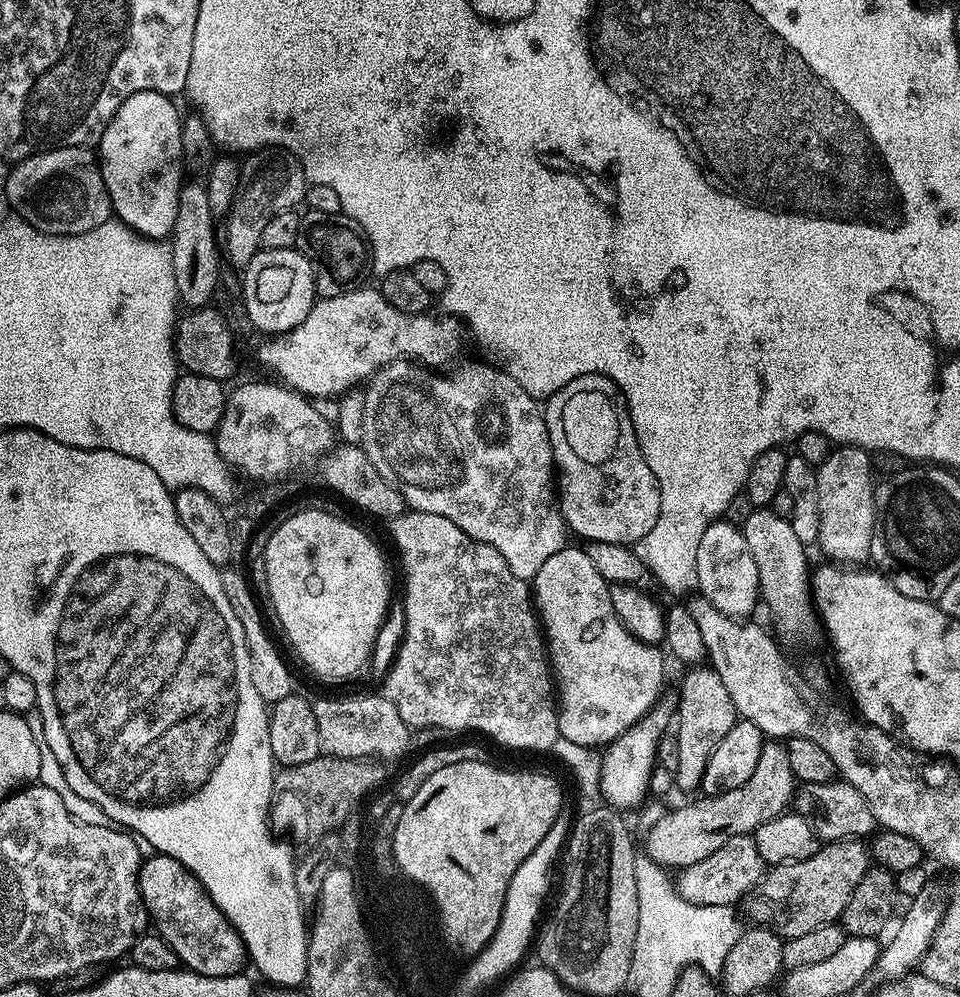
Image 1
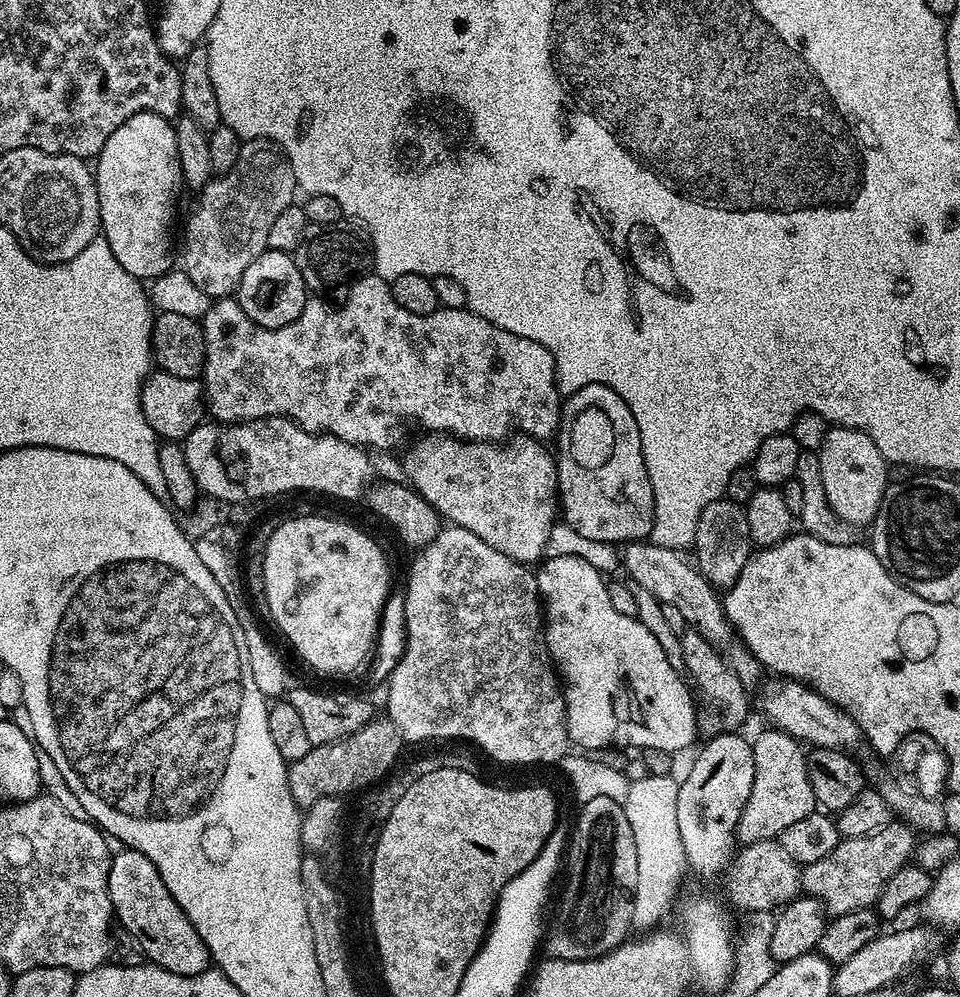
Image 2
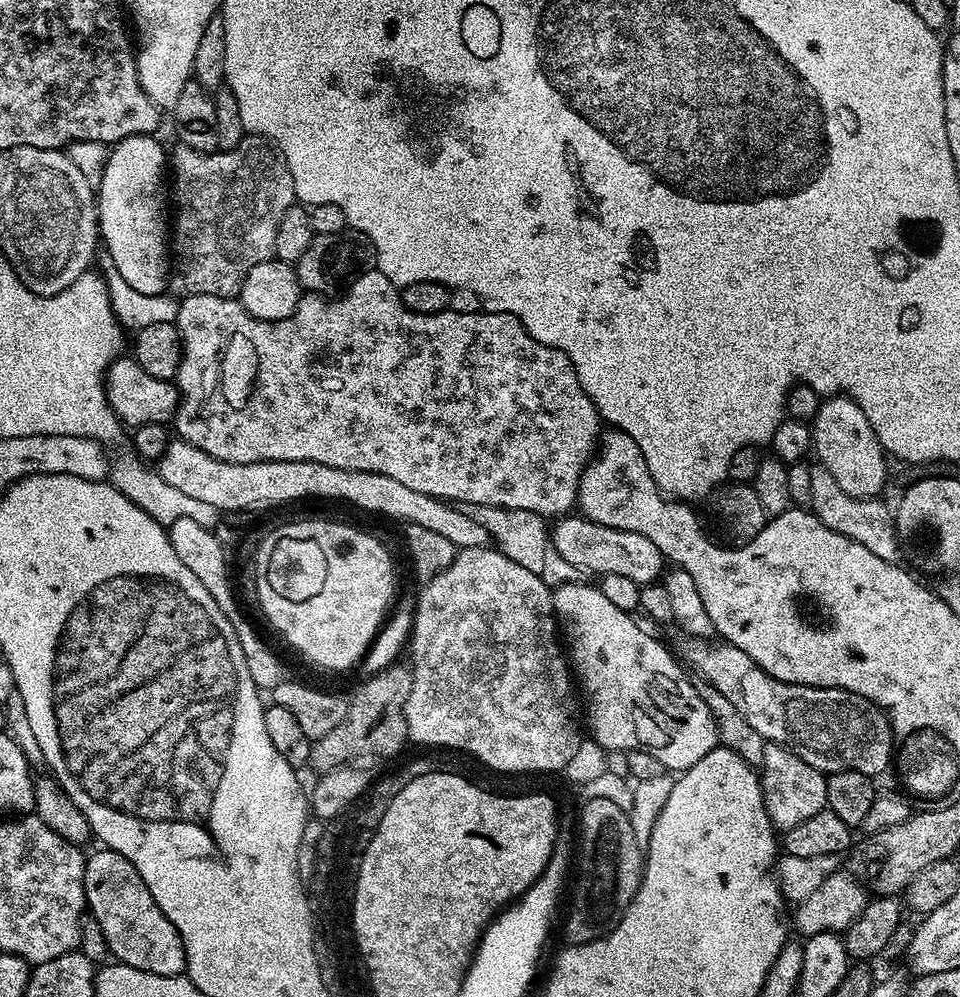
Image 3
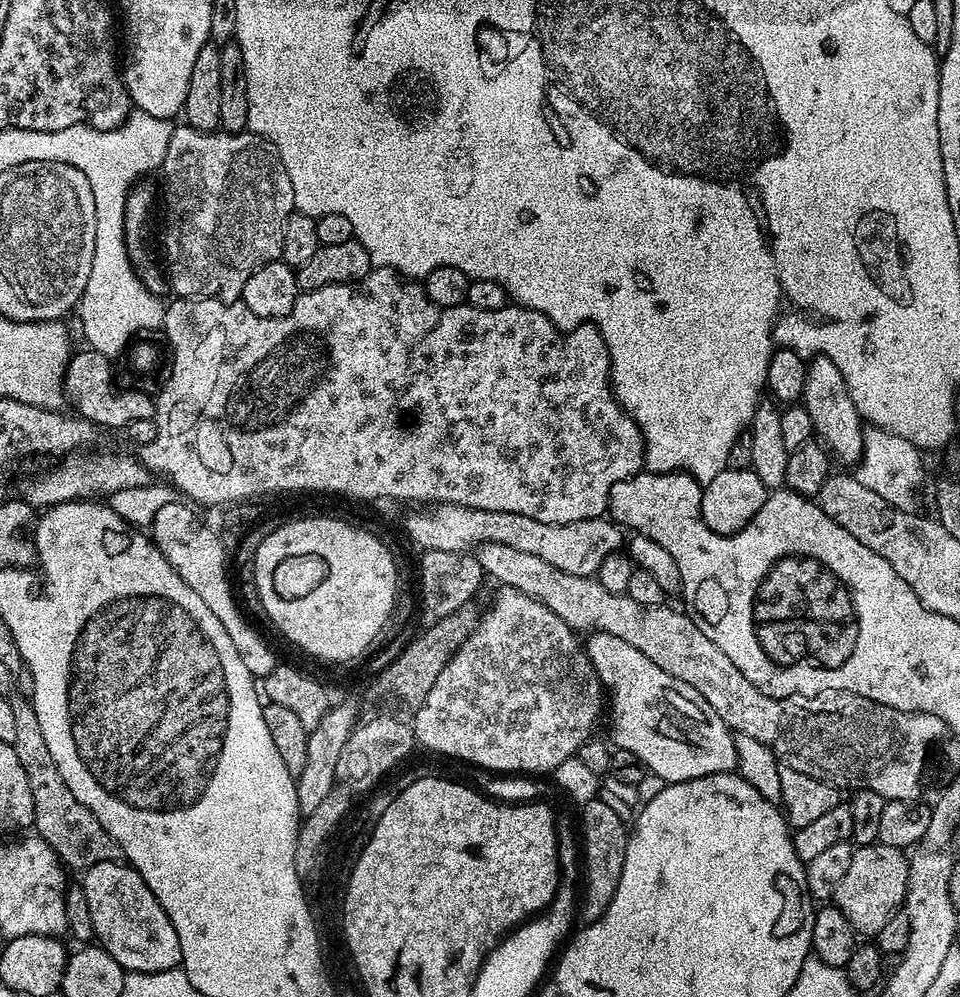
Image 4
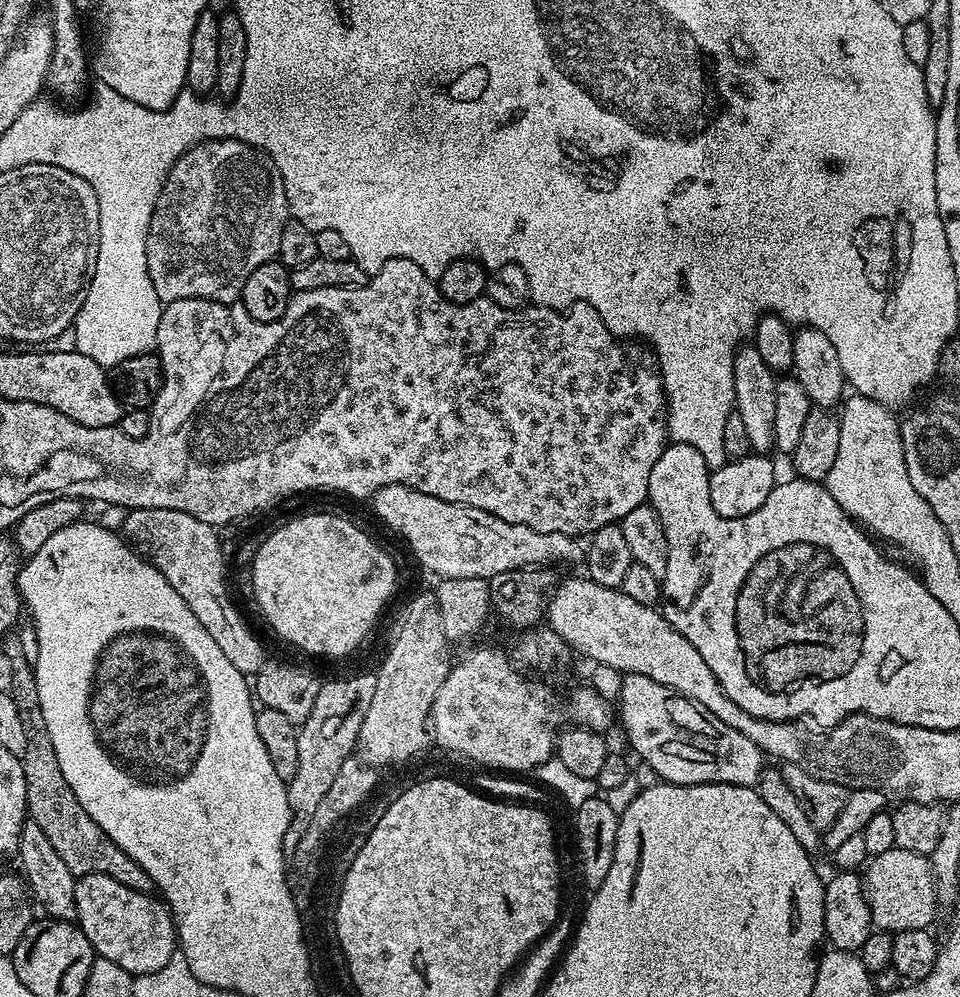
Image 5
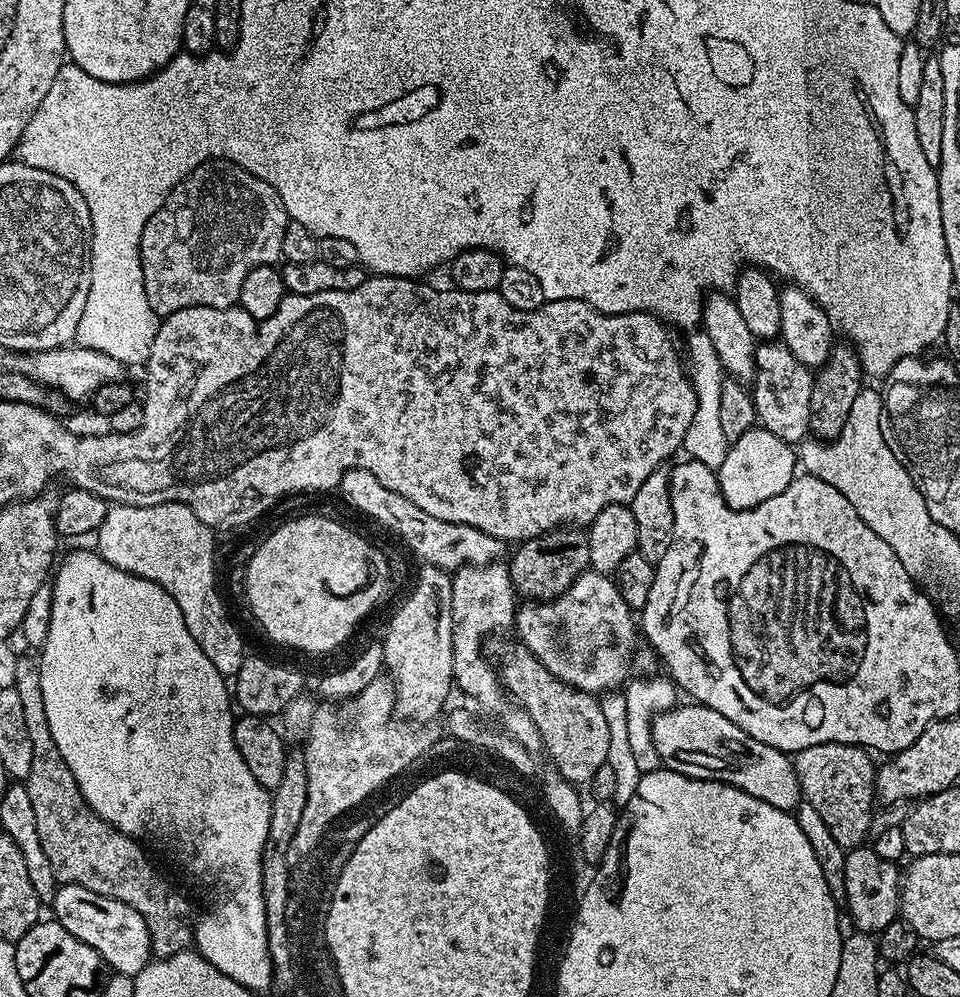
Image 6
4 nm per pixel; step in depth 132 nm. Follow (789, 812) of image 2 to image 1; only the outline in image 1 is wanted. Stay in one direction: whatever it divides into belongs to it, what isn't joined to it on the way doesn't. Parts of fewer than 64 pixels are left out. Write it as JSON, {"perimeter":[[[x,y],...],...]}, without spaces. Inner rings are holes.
{"perimeter":[[[784,742],[764,743],[754,774],[750,774],[742,787],[724,792],[721,796],[699,798],[693,804],[684,804],[673,812],[667,811],[661,815],[660,821],[647,831],[647,857],[669,869],[683,870],[709,858],[730,838],[754,834],[762,822],[770,822],[770,818],[784,815],[793,803],[798,787],[794,770],[790,770],[787,749],[787,743]]]}

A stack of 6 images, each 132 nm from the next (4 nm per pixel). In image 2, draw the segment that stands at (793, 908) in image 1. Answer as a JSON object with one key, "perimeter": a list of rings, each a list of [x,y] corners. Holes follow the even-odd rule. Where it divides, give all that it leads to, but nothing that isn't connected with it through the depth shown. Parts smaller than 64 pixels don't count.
{"perimeter":[[[893,822],[874,834],[850,836],[841,839],[840,845],[826,858],[803,865],[800,887],[809,896],[819,900],[829,917],[872,908],[880,899],[882,890],[898,874],[898,870],[913,859],[918,836],[903,822]]]}

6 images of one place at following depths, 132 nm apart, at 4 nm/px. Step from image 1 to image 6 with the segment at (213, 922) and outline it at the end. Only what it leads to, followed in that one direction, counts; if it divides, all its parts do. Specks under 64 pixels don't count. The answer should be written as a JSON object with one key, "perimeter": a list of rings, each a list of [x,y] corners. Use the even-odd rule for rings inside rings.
{"perimeter":[[[60,884],[51,902],[50,911],[59,924],[66,926],[66,930],[74,934],[74,938],[98,950],[101,961],[107,967],[109,964],[113,973],[135,978],[153,959],[146,918],[142,918],[142,914],[138,914],[134,906],[118,902],[118,898],[94,894],[94,890],[86,890],[86,886]]]}

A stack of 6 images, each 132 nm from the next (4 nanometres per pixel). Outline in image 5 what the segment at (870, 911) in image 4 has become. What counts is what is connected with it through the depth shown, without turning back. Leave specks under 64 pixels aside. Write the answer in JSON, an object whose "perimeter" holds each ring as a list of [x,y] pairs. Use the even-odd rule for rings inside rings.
{"perimeter":[[[895,847],[867,861],[866,891],[872,910],[872,923],[879,931],[898,933],[902,930],[931,929],[936,916],[938,889],[929,857]]]}

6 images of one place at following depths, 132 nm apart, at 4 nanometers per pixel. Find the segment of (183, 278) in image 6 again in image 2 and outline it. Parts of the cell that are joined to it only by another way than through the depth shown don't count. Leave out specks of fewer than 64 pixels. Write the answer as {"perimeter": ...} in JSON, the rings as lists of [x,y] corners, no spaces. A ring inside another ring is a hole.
{"perimeter":[[[244,140],[238,162],[198,192],[184,228],[182,270],[207,296],[228,298],[239,289],[246,266],[269,251],[270,225],[294,203],[298,189],[292,167],[273,140]]]}

